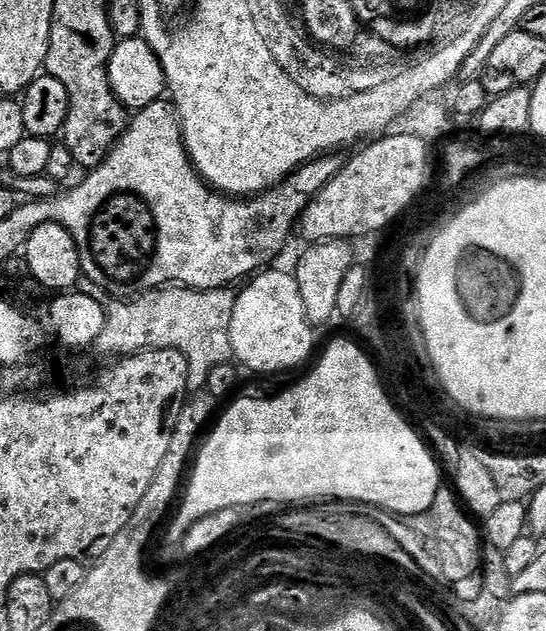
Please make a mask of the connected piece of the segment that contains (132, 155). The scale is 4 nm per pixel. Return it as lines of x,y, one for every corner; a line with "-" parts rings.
161,98
159,100
155,100
154,102
150,102
150,106
146,106
145,108
139,109
129,119
128,121
128,127
125,128
123,134
119,136
118,139
116,139
115,144
112,145
111,148
108,149
108,154
107,156
104,157
103,160
100,161
99,164
96,165
95,168
91,169
87,173
88,176
85,178
84,181
81,182
80,185
77,186
77,188
72,188
69,190
68,193
63,196
63,194
57,194
54,196
51,196
49,200
32,200
31,202
25,203
28,204
25,206
23,205
22,208
22,216
24,212
24,224
25,224
25,229
31,230
33,228
36,228
39,226
39,224
63,224
64,228
68,231
70,235
74,238
74,242
78,246
78,250
80,251
80,270
83,276
83,279
89,280
90,282
94,282
101,288
102,290
106,290
107,292
110,293
110,295
114,298
131,298
141,292
148,292
152,288
159,288
161,286
172,286
175,285
177,282
179,282
183,287
185,288
227,288
229,286
235,285
237,282
235,280
240,280
243,281
245,278
251,277
253,274
259,273
261,269
263,269
265,266
271,265
268,264
271,262
272,259
275,258
276,255
279,254
280,251
283,250
284,247
287,246
288,244
288,239
291,238
292,232
294,236
294,229
299,225
300,223
300,218
304,214
304,210
306,206
308,205
309,202
312,201
322,191
327,184
329,184
335,176
340,173
340,171
343,170
344,165
346,163
345,157
340,157
343,156
339,151
334,151
327,153
323,156
316,156
313,160
308,160
304,165
301,166
301,168
296,168
293,170
293,172
290,173
287,178
284,180
280,181
279,184
276,184
274,187
268,189
267,192
261,192
255,196
249,196
247,199
244,198
233,198
225,193
222,192
217,192
213,190
208,183
206,183
203,178
200,176
200,173
197,172
195,166
192,164
192,159
188,157
188,151
186,150
186,146
184,145
184,135
180,133
180,117
176,115
176,109
173,107
171,103
167,99

